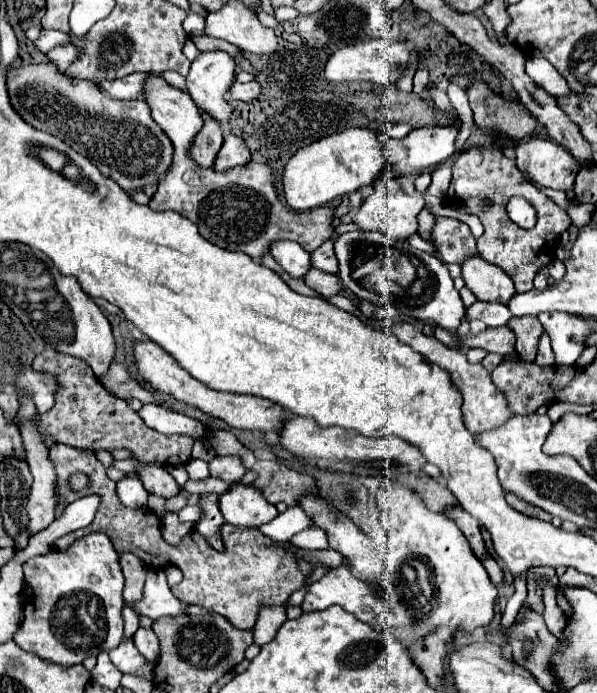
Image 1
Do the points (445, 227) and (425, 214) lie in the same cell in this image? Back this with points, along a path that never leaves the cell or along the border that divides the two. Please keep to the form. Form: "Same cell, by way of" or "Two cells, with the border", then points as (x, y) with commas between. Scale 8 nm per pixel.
Two cells, with the border (436, 217), (435, 227), (432, 231), (432, 237), (436, 245)

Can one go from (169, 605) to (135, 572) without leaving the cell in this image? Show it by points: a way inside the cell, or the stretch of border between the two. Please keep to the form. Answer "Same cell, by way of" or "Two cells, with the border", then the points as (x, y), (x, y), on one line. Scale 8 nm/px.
Two cells, with the border (127, 603), (136, 602), (137, 600), (140, 600), (143, 597), (143, 588), (148, 569)

